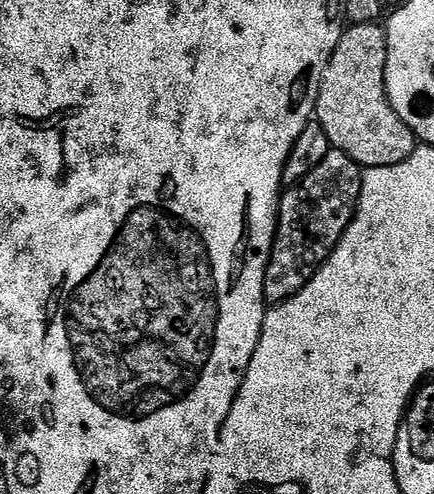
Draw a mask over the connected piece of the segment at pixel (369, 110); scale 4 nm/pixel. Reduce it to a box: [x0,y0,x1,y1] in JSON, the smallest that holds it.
[315,23,418,170]

